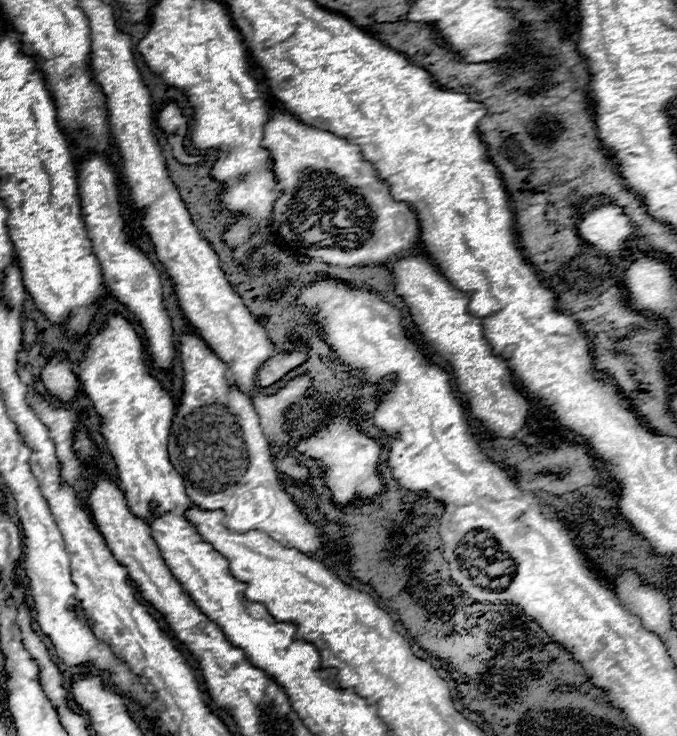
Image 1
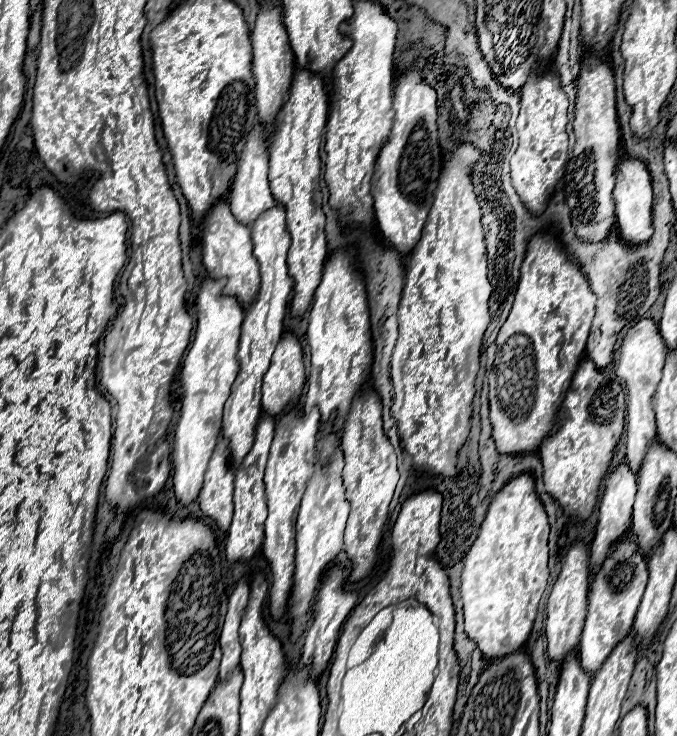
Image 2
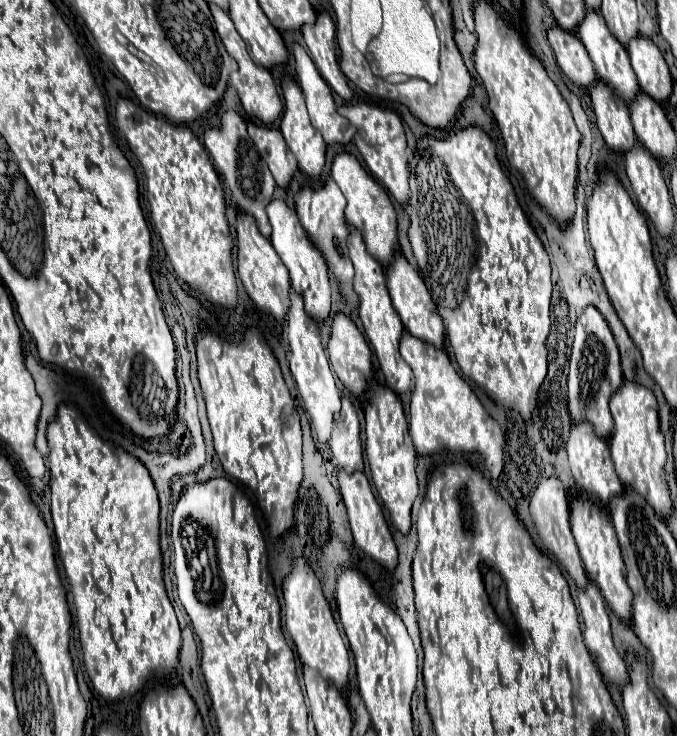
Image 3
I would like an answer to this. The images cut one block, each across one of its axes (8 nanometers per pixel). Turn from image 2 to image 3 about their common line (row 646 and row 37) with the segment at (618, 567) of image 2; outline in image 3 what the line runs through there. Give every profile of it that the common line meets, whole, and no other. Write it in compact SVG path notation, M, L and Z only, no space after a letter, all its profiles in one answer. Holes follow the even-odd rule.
M590 10L586 14L586 18L582 20L582 24L578 26L576 34L582 40L582 44L584 44L586 52L588 52L588 56L590 56L590 60L594 62L594 70L598 74L598 80L602 80L604 84L608 84L616 92L616 96L620 96L624 102L632 102L636 98L636 94L640 92L638 80L636 80L636 74L632 72L626 48L622 48L622 44L610 34L608 26L604 24L604 18L598 12Z

